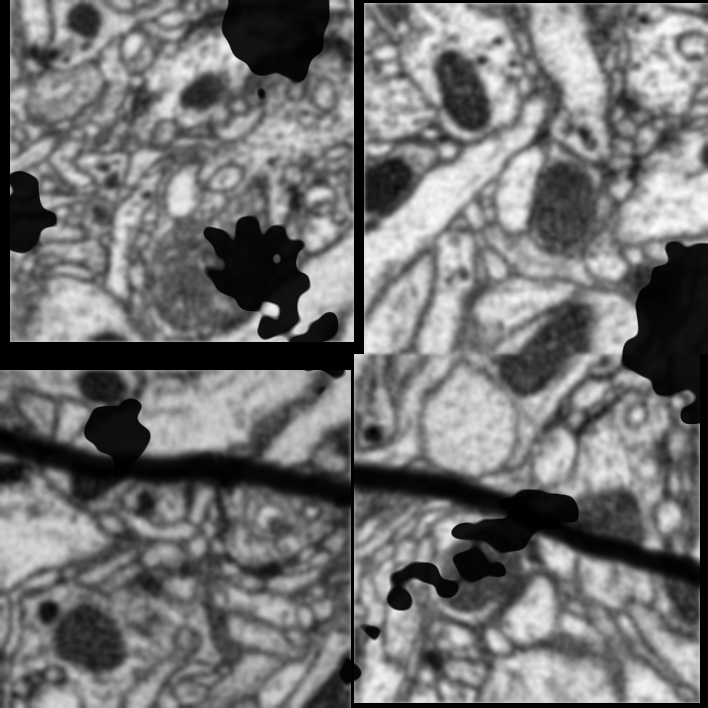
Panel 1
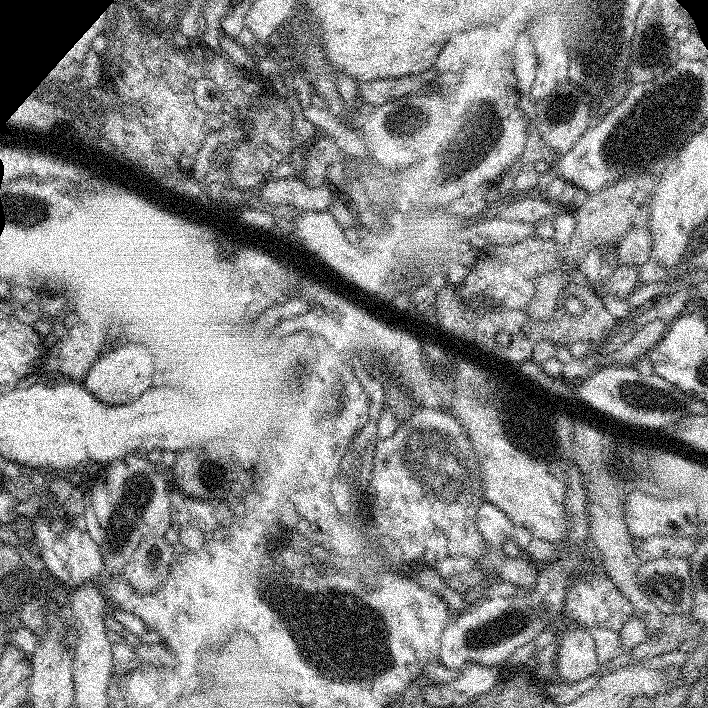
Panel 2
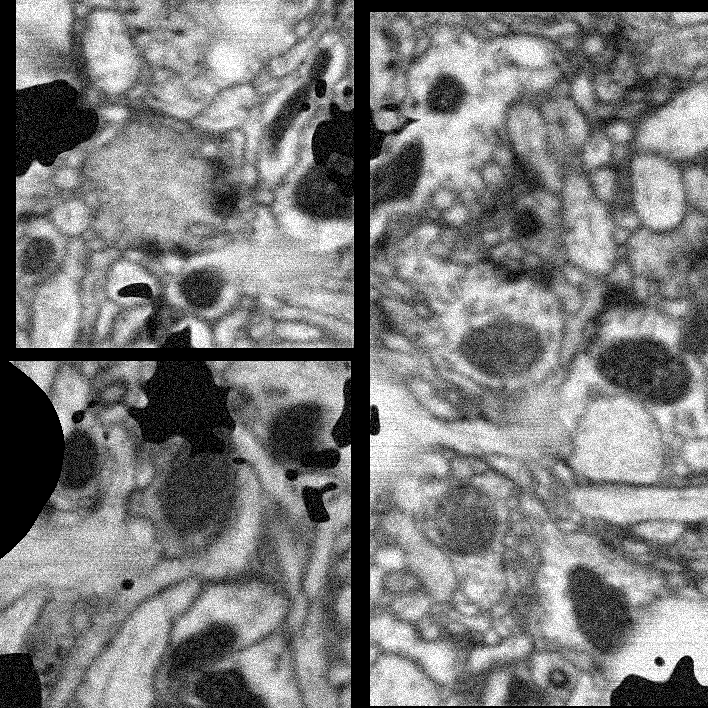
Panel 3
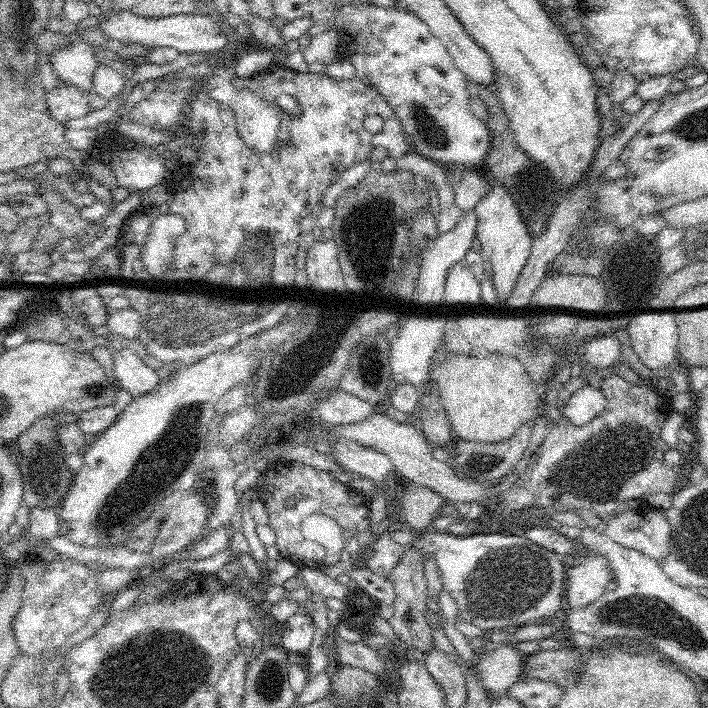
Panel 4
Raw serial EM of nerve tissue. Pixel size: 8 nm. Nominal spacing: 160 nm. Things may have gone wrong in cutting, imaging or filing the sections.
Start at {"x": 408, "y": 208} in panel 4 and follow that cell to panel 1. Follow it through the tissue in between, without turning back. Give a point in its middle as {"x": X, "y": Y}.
{"x": 382, "y": 184}

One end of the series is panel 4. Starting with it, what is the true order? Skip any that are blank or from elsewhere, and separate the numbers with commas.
4, 1, 2, 3

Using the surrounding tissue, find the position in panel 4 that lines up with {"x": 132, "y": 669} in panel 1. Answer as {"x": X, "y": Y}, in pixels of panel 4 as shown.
{"x": 205, "y": 679}

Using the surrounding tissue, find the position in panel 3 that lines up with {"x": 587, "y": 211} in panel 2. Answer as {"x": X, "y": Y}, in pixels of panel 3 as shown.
{"x": 472, "y": 637}

